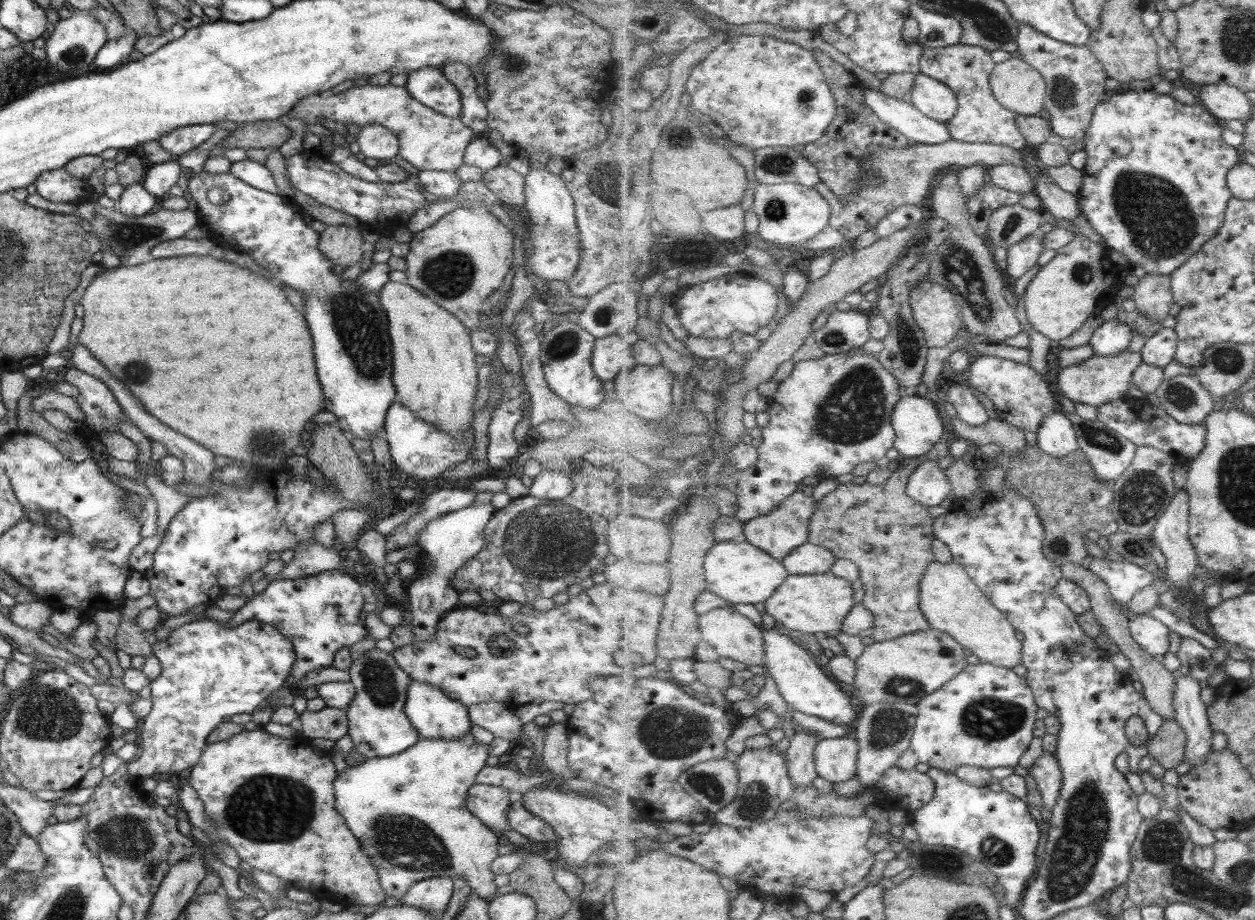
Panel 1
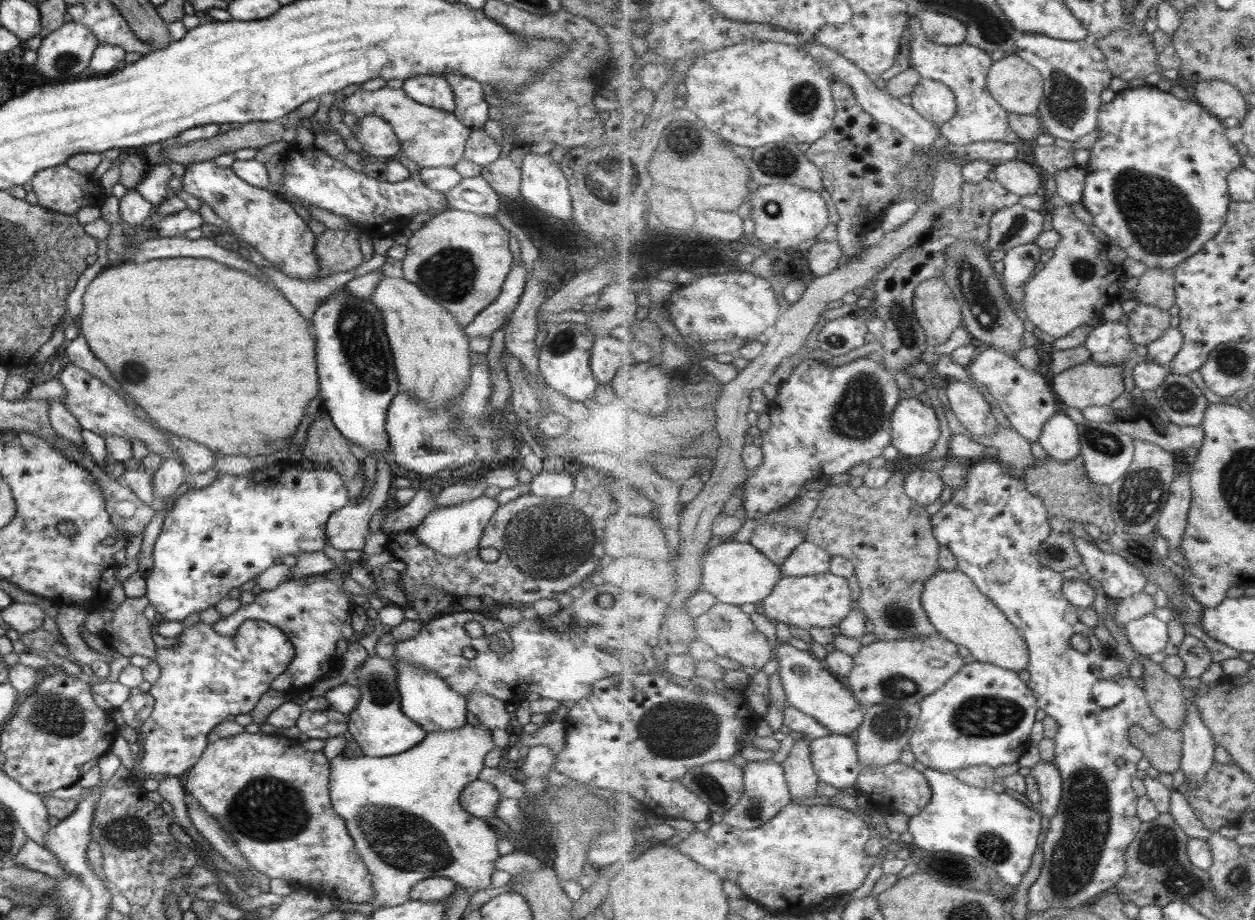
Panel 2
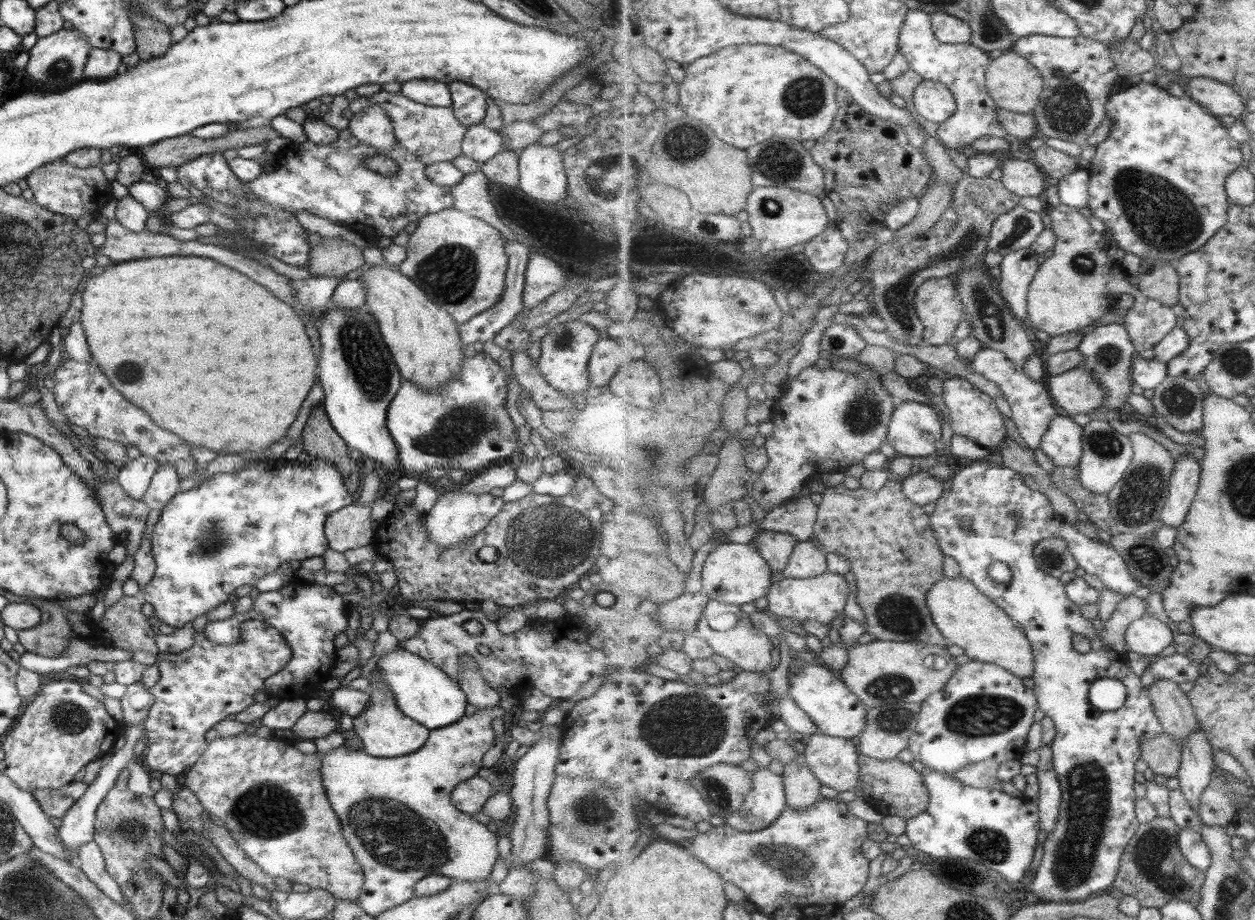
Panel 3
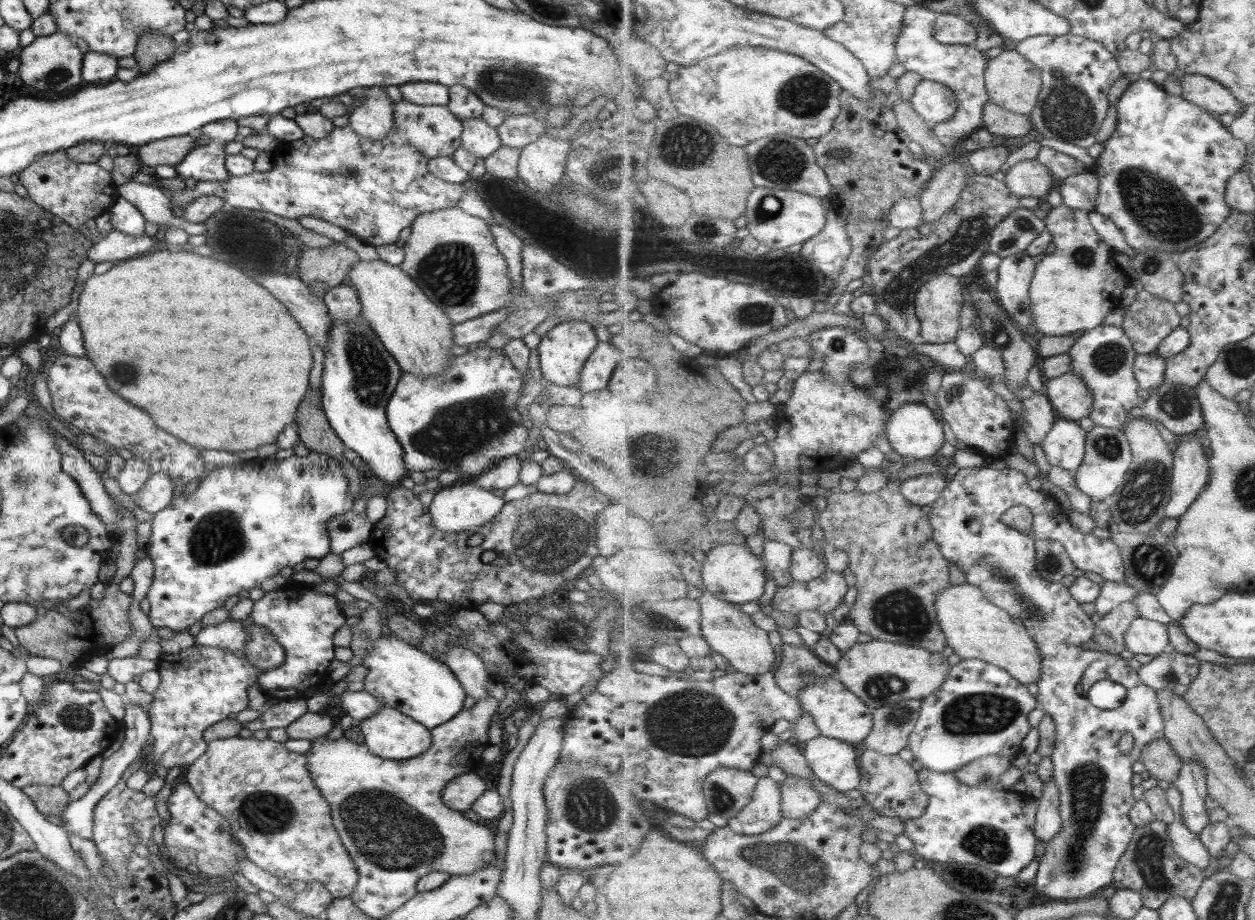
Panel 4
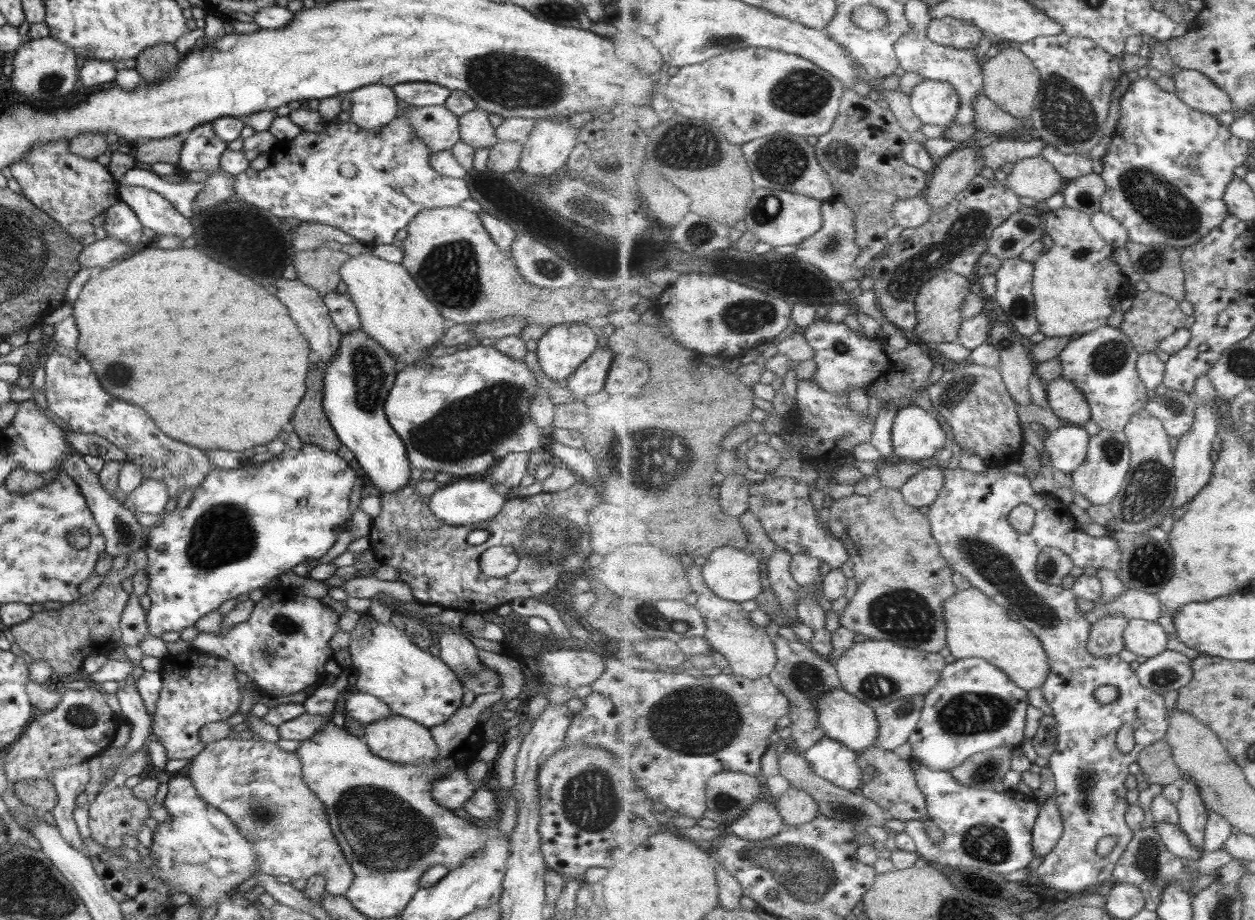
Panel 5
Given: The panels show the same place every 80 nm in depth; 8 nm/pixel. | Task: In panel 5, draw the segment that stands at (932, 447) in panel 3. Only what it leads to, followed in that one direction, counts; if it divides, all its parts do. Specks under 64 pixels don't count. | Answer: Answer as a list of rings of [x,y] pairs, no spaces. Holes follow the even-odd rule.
[[[915,404],[899,409],[892,426],[893,457],[918,462],[945,448],[947,434],[941,422]]]

